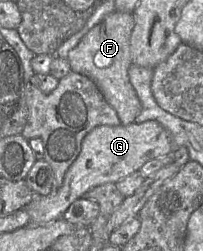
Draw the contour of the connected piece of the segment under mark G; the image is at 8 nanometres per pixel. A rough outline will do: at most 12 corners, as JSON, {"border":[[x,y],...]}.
{"border":[[156,121],[94,128],[62,186],[24,208],[62,218],[90,189],[171,155]]}

